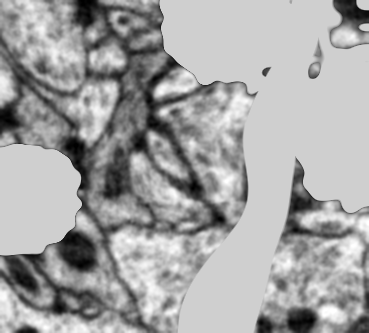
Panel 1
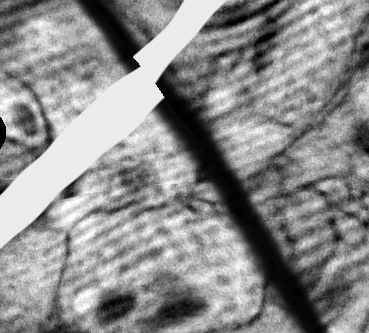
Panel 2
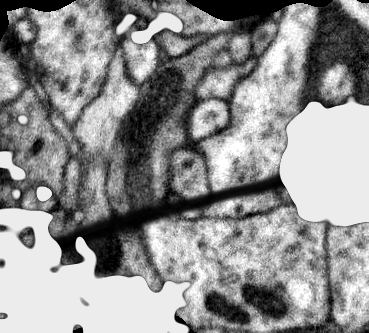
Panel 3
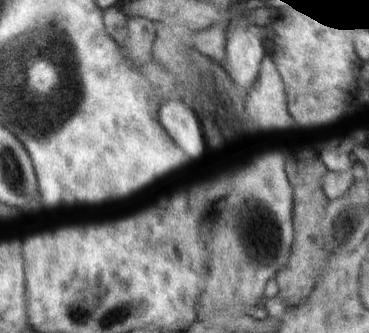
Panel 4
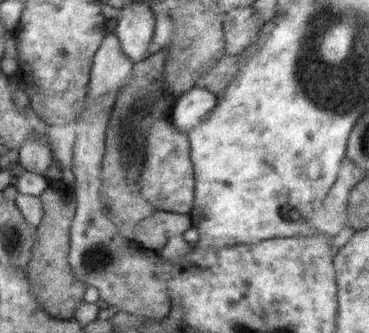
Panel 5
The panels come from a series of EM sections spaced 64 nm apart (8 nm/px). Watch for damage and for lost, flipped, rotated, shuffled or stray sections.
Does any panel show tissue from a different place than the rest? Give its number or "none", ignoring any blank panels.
none

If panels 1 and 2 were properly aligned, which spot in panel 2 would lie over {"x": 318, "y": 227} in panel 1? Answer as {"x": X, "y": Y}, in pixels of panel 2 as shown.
{"x": 122, "y": 200}

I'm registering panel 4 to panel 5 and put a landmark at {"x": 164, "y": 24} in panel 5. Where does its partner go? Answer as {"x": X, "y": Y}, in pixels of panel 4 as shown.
{"x": 215, "y": 35}

